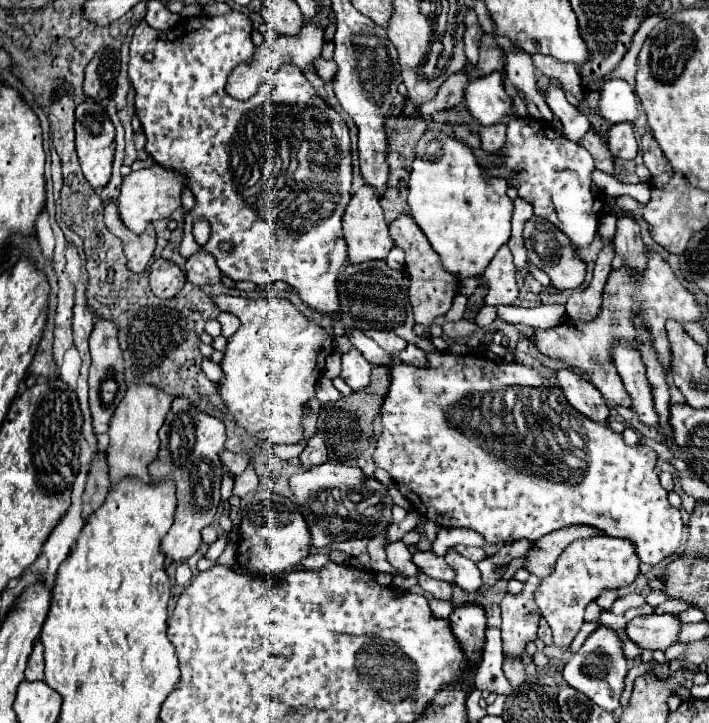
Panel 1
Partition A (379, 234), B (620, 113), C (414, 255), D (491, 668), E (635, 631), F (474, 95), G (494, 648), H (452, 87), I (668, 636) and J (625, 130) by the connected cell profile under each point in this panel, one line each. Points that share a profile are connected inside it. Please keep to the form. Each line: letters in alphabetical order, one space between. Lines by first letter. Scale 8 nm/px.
A
B
C
D G
E I
F
H
J

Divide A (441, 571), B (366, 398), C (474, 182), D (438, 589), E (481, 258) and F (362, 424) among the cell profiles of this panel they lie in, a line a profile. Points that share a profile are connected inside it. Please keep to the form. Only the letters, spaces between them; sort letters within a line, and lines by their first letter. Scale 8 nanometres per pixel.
A
B F
C E
D

